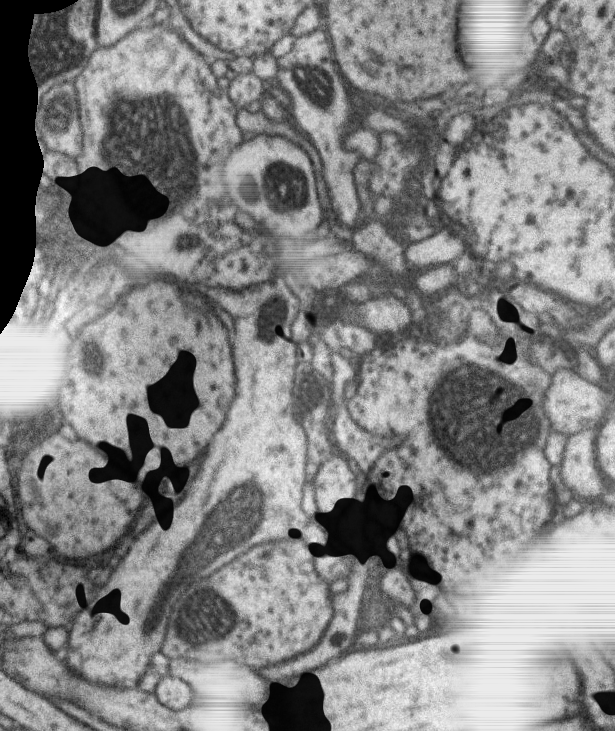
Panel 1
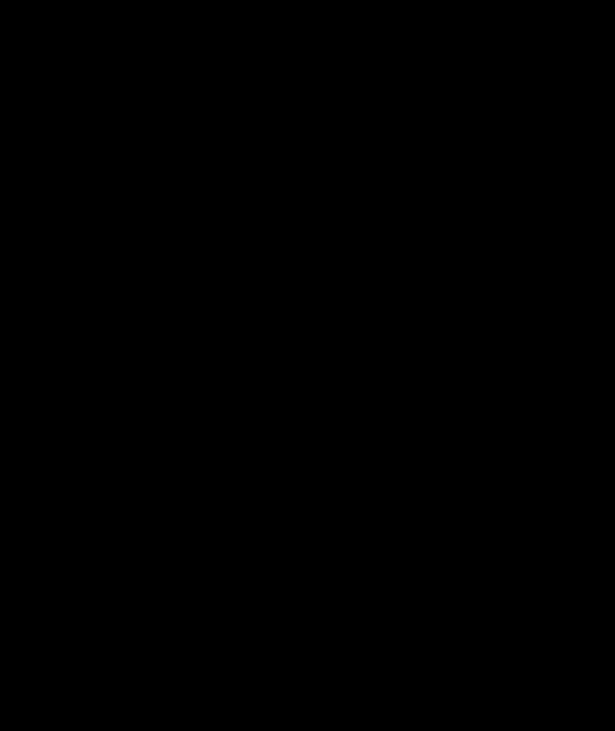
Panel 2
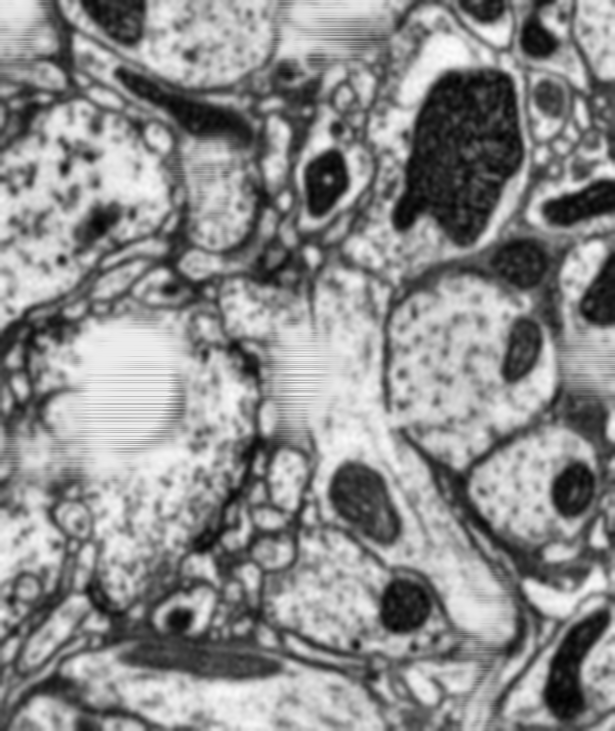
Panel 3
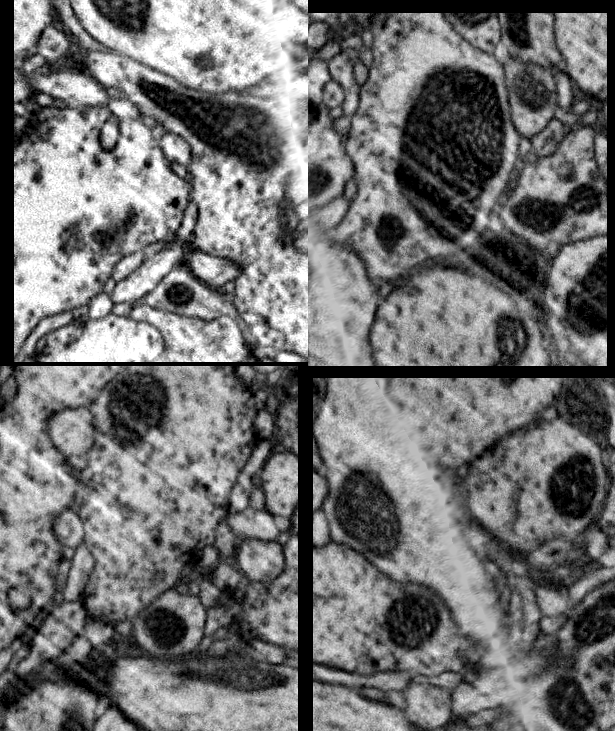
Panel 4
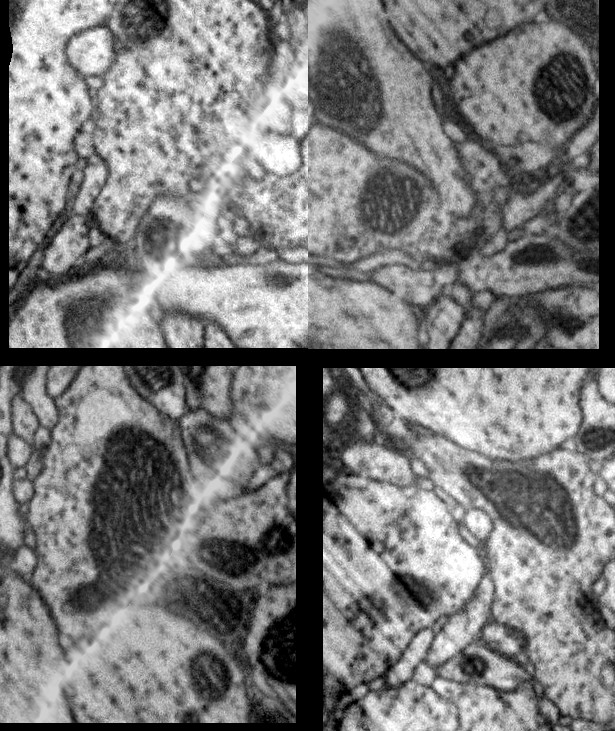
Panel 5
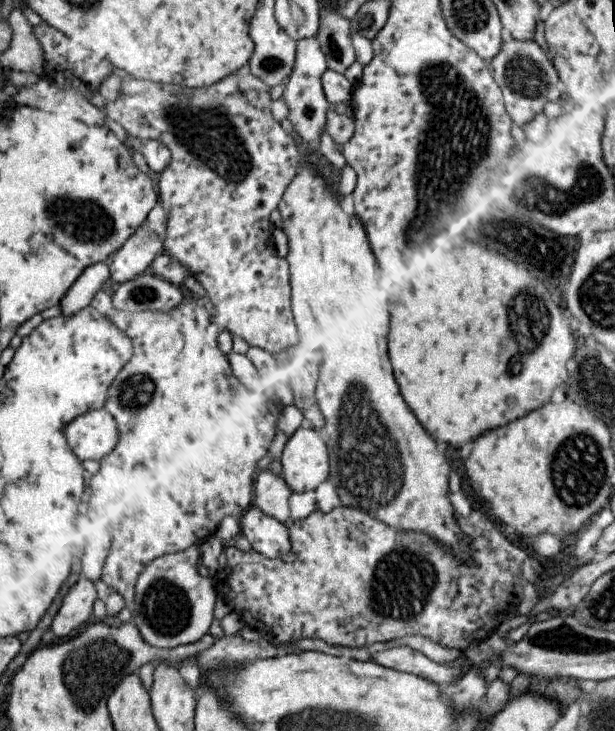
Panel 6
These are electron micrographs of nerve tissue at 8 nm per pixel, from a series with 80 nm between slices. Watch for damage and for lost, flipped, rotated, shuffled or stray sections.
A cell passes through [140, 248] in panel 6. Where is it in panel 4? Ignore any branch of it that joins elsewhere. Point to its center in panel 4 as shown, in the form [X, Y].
[143, 280]

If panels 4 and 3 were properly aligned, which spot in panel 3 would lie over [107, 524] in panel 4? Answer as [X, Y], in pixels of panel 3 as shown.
[114, 514]

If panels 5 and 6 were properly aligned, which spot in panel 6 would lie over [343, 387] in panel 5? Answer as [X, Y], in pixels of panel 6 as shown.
[19, 17]

